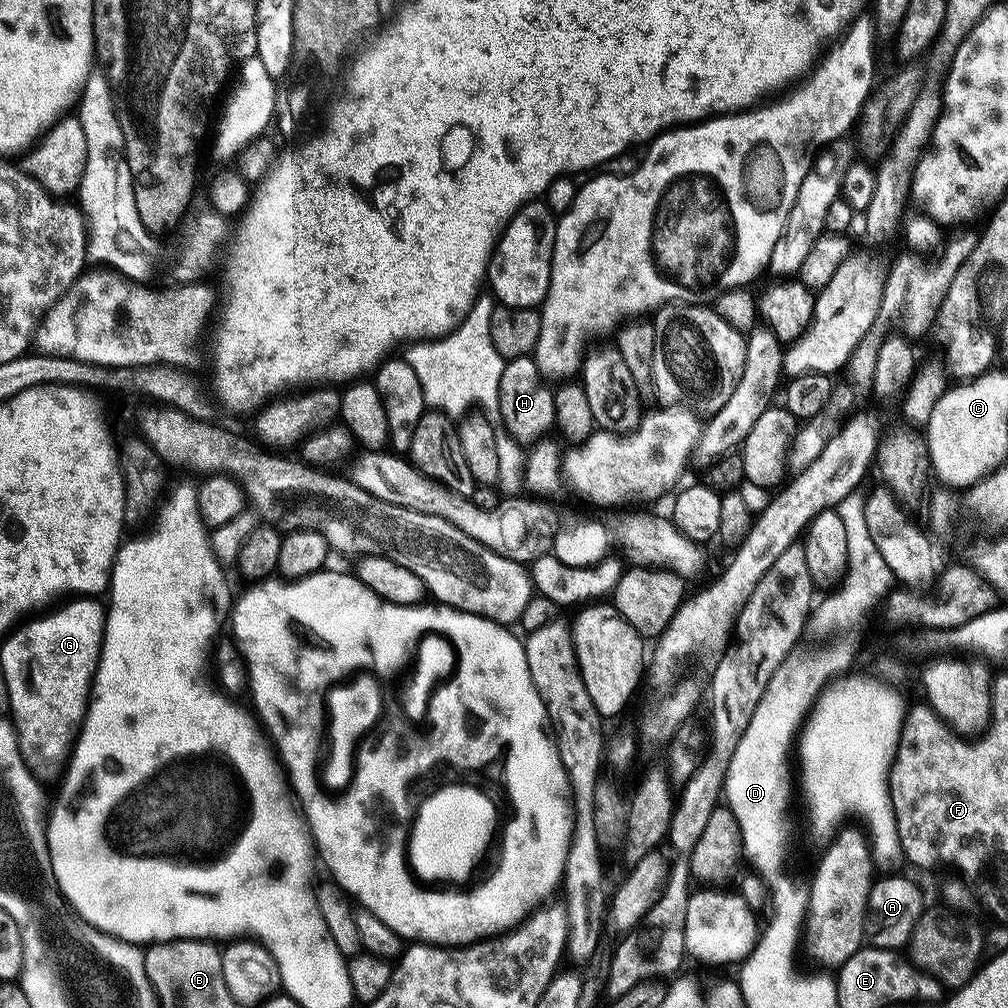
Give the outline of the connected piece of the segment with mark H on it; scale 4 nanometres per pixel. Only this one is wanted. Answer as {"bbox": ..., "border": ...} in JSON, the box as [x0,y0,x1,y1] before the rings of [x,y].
{"bbox":[496,355,555,446],"border":[[[531,355],[514,356],[505,363],[502,378],[498,378],[498,406],[496,412],[504,423],[503,431],[521,446],[532,446],[543,441],[555,422],[553,389],[542,379]]]}

